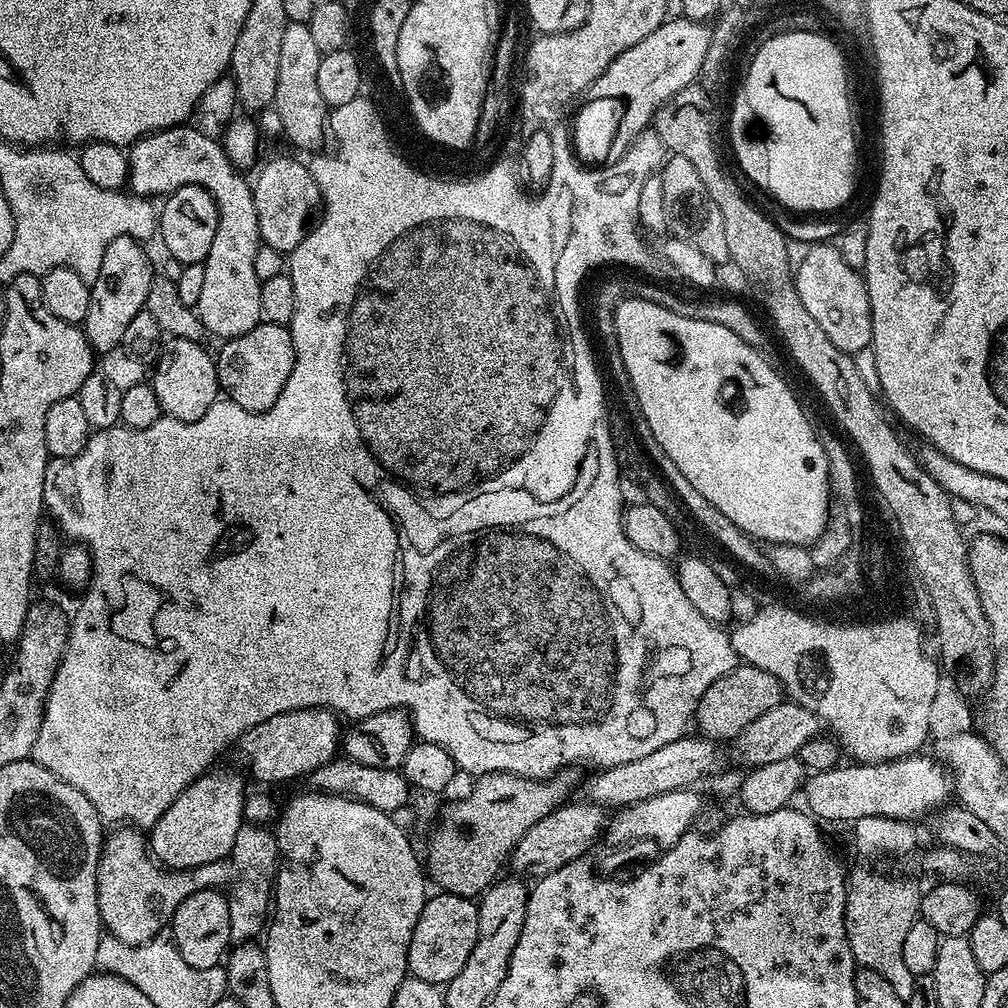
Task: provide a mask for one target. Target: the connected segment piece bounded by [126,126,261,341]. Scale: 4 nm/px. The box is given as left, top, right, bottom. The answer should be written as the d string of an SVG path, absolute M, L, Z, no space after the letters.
M196 126L151 132L131 145L128 152L126 184L135 195L164 198L181 184L197 184L214 198L218 226L204 260L205 278L195 310L204 324L205 333L212 335L213 332L221 341L246 334L261 323L260 279L254 270L254 258L261 245L258 214L254 210L252 184L240 176L243 175L227 158L223 143Z

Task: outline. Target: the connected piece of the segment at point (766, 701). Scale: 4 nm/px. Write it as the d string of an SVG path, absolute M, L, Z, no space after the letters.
M741 663L714 681L710 690L706 690L695 710L694 724L701 728L697 729L709 740L732 742L742 734L742 730L746 730L746 726L781 704L785 696L785 690L774 674L758 670L753 664Z

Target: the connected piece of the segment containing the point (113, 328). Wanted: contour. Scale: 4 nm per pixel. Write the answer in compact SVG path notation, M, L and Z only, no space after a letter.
M132 236L114 238L102 254L102 266L98 278L90 285L90 310L82 325L84 337L90 342L93 353L112 352L124 343L124 335L130 327L130 318L145 311L146 294L150 294L150 282L154 264L148 261L148 252L141 241Z

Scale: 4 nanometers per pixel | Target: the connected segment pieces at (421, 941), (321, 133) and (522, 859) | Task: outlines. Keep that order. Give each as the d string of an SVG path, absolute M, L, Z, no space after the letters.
M440 892L436 896L429 895L422 906L422 914L418 914L418 922L414 926L414 934L410 938L408 951L408 971L411 975L422 978L422 982L430 982L437 986L447 986L451 980L466 966L466 958L470 958L470 950L478 942L478 904L467 896L455 896L449 892Z
M306 24L286 26L286 35L282 37L282 55L278 61L274 109L276 108L276 116L280 119L280 128L284 131L285 138L307 154L325 147L324 136L326 137L326 121L330 109L318 91L318 62L321 55Z
M591 802L584 804L565 803L555 808L546 818L534 822L530 830L518 842L510 857L510 868L517 872L520 878L539 878L566 866L572 860L579 860L585 855L584 851L591 846L595 840L599 841L602 829L606 824L605 809L601 805Z

